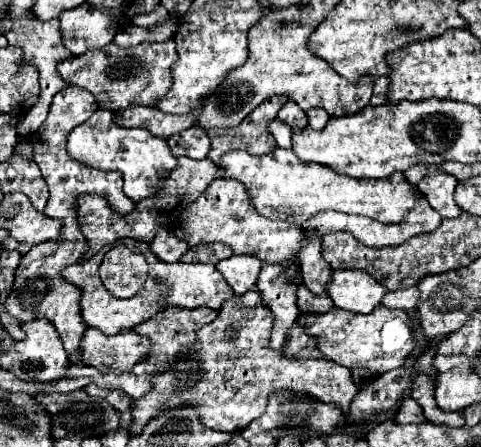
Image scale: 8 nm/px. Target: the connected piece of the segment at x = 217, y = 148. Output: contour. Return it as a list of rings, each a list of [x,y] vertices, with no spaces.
[[[273,96],[269,100],[265,100],[261,106],[257,106],[239,126],[223,130],[223,128],[213,128],[209,130],[209,138],[211,138],[211,152],[209,152],[209,160],[217,162],[217,156],[223,156],[229,150],[247,150],[253,154],[267,154],[269,150],[273,150],[275,138],[271,138],[271,134],[267,132],[267,124],[269,120],[273,120],[279,112],[279,108],[287,102],[289,98],[285,96]]]

